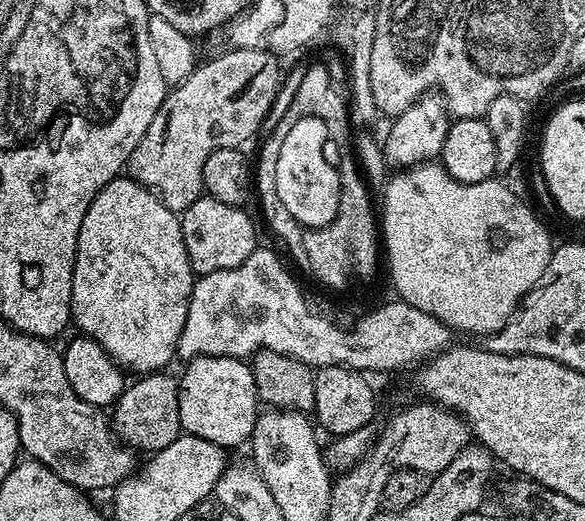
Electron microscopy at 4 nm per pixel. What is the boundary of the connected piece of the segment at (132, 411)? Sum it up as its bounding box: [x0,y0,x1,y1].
[110,372,181,451]

